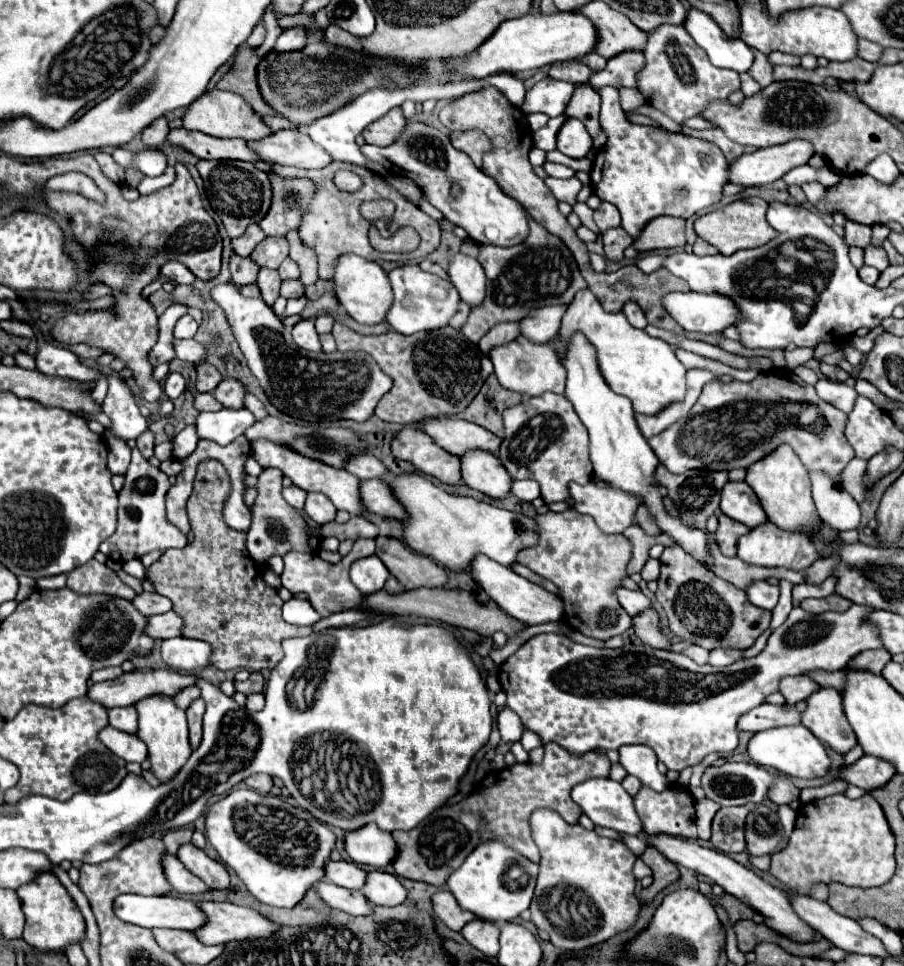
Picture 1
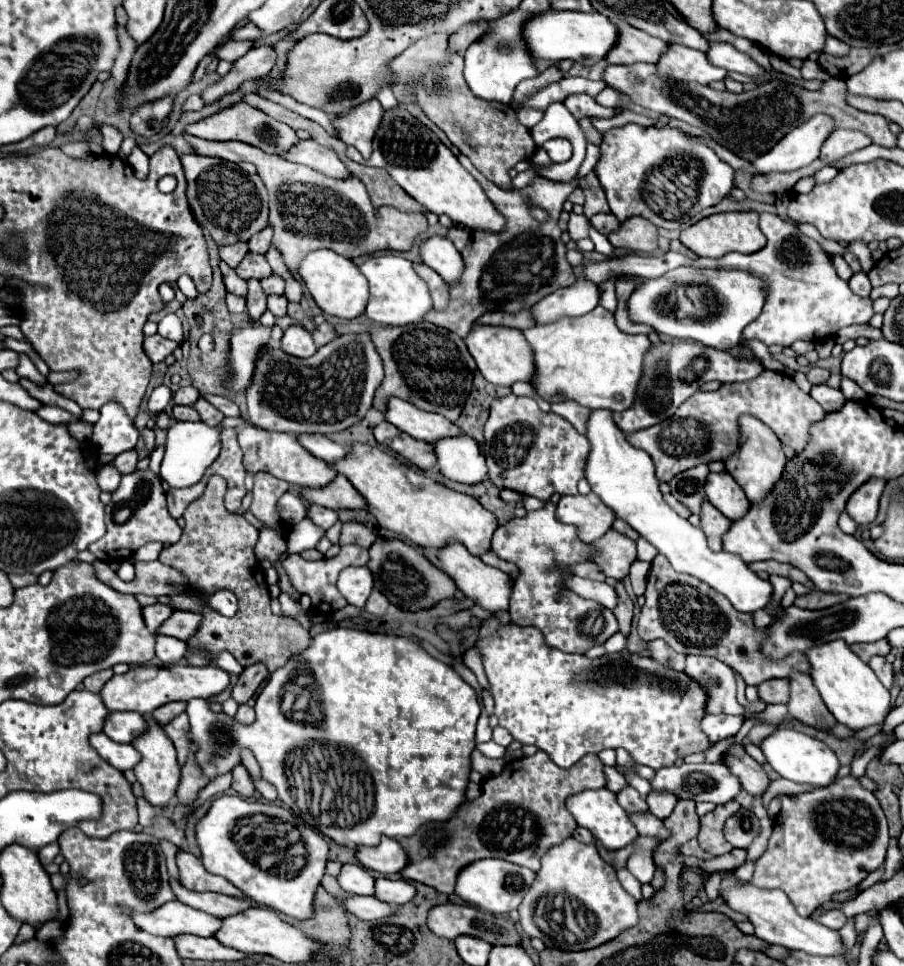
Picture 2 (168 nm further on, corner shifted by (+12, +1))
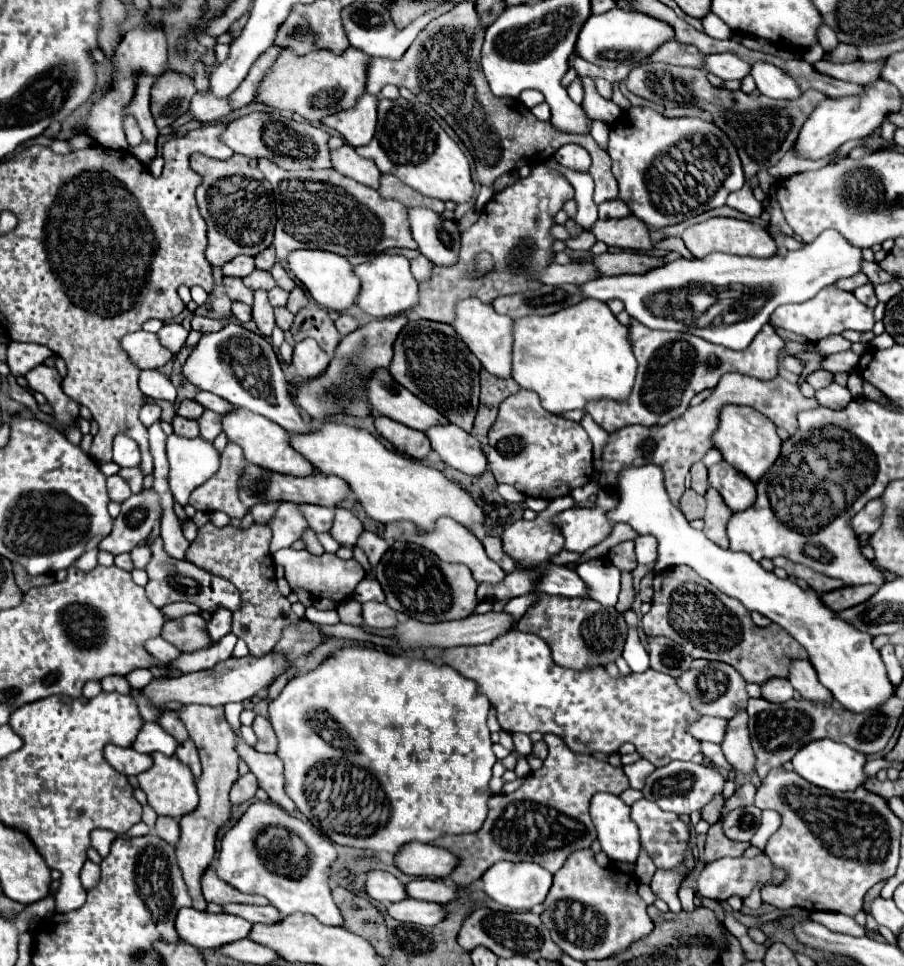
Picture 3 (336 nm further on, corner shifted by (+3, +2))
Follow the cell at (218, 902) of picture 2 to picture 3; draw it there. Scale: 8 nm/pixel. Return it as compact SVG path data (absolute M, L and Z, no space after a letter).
M230 904L224 906L224 912L230 912L234 916L242 916L244 920L252 924L276 924L282 922L282 914L274 906L248 906L248 904Z

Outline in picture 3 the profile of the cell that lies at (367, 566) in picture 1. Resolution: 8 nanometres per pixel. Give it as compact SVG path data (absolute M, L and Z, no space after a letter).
M362 580L354 590L354 600L358 602L384 602L384 592L376 580Z

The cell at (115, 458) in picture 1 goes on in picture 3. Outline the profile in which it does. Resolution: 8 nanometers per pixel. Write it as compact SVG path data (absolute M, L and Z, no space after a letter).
M118 474L108 478L106 488L108 488L108 496L110 496L110 500L112 500L112 502L118 502L118 504L122 504L124 500L128 500L128 498L132 496L128 482L122 480Z

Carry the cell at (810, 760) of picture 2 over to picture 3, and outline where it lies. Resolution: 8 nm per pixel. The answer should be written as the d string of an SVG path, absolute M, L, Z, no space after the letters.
M832 740L810 742L802 750L798 750L792 764L794 764L794 770L804 780L808 780L814 786L826 788L830 792L854 792L856 788L864 786L864 782L868 780L868 774L864 772L866 756L862 752L858 752L858 750L852 750L852 748L842 746L840 742L832 742Z

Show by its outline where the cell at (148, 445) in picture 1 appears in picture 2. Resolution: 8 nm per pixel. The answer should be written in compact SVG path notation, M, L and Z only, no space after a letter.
M131 449L131 451L125 451L125 453L119 453L115 459L113 459L113 465L121 471L121 473L129 473L135 469L137 465L137 451Z

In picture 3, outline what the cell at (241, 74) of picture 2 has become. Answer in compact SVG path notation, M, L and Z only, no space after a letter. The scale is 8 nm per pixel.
M206 92L206 94L196 94L192 98L188 112L196 122L212 122L226 116L230 112L230 106L228 100L216 100L214 96L210 96L210 92Z

